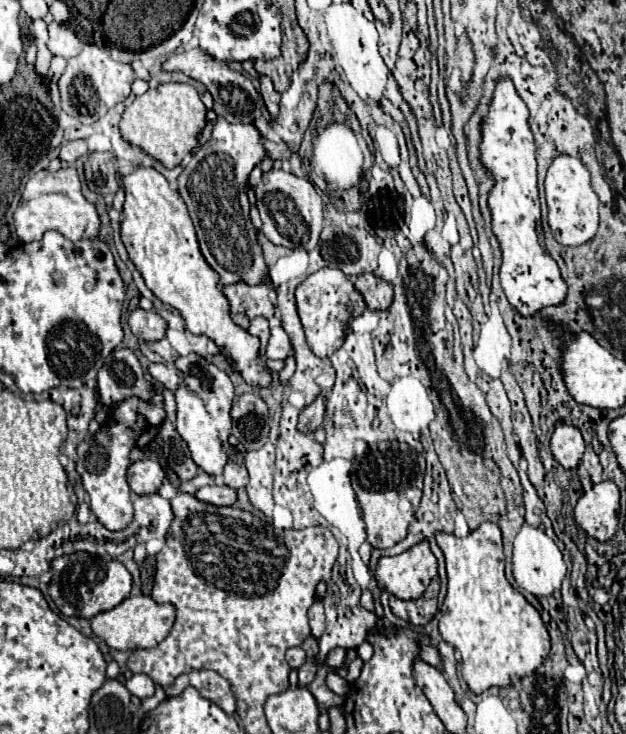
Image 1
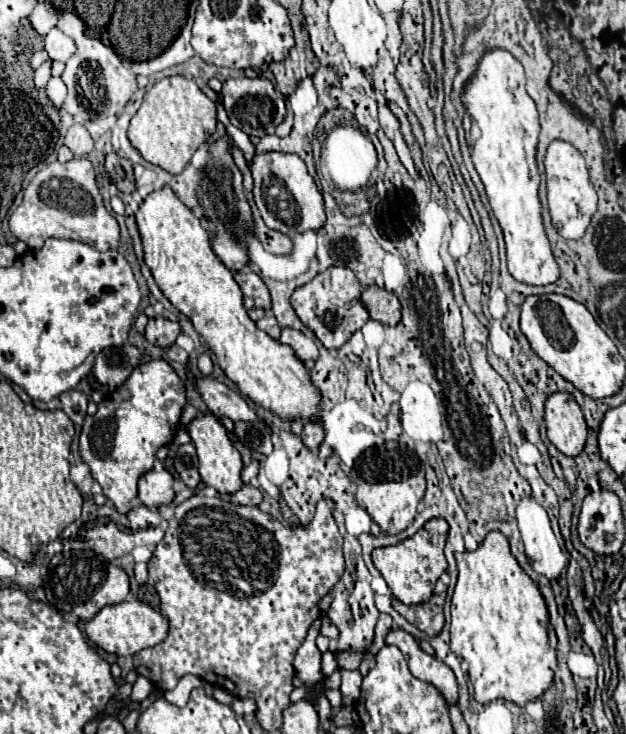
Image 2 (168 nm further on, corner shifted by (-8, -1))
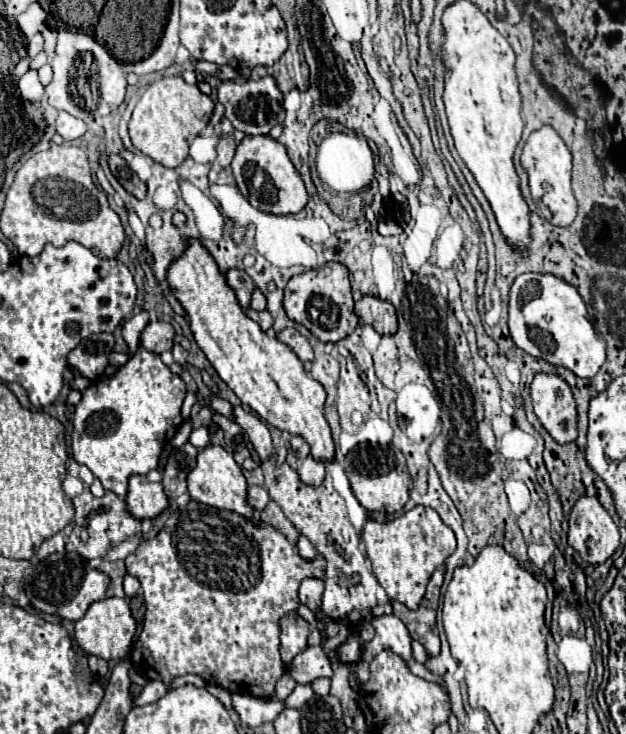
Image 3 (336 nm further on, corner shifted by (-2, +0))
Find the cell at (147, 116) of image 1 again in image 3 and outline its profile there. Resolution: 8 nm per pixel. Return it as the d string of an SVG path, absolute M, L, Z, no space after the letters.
M162 76L154 80L140 102L136 104L128 130L136 150L160 162L166 168L176 168L188 158L190 142L202 132L214 112L214 102L210 96L202 94L198 86L190 86L182 76Z

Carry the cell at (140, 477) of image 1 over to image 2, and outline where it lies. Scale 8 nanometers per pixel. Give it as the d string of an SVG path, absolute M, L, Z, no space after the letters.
M150 469L138 479L138 499L146 507L160 507L164 503L172 503L174 499L174 489L172 489L172 475L162 469Z

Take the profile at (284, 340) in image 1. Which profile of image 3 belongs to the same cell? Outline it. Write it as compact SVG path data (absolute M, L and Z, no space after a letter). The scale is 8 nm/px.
M286 328L286 330L278 332L276 338L278 338L280 342L284 342L288 348L292 348L294 354L296 354L302 362L306 362L306 360L314 360L310 342L308 342L300 332L296 332L294 328Z

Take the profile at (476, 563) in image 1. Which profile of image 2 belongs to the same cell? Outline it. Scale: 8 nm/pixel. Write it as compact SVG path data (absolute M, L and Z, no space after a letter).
M500 531L488 533L476 551L456 553L458 583L452 595L452 625L450 650L468 661L468 677L474 685L474 699L488 703L494 699L508 699L524 707L530 699L540 697L552 683L556 671L556 633L548 619L544 597L534 581L520 569L510 553L508 539Z

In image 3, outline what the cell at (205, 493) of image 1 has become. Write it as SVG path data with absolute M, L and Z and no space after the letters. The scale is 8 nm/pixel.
M250 486L248 488L248 504L252 508L256 508L258 512L262 512L268 506L268 500L270 500L270 496L268 496L266 488L262 488L262 486Z

